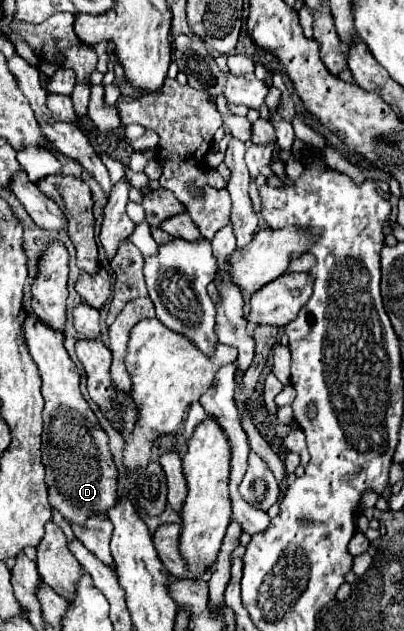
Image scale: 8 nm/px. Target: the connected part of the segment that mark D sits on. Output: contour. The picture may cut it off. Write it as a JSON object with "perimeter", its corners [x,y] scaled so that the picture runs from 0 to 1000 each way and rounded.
{"perimeter":[[[69,494],[59,510],[59,532],[74,564],[84,567],[99,586],[104,628],[114,634],[104,653],[109,662],[104,735],[114,742],[119,796],[168,827],[188,830],[178,834],[188,853],[243,887],[282,900],[282,887],[267,868],[277,849],[277,827],[262,818],[228,818],[228,815],[267,815],[267,808],[287,802],[292,792],[292,742],[267,710],[267,688],[248,678],[243,662],[233,659],[233,653],[223,650],[218,637],[198,621],[198,593],[158,552],[158,529],[129,523],[109,510],[89,507],[84,498]]]}

